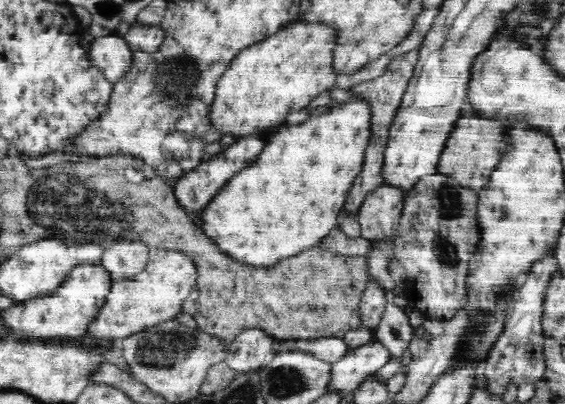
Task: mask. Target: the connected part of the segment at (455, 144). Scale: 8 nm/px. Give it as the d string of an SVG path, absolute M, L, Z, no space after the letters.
M464 113L463 119L457 120L457 127L451 132L447 140L445 149L441 154L438 173L454 177L463 187L475 190L481 193L486 190L491 183L491 174L498 168L502 157L509 152L512 152L512 139L510 138L509 123L507 120L497 120L493 118L481 118L474 113Z

